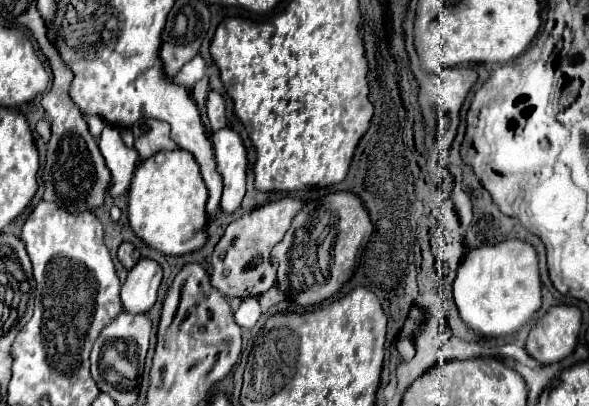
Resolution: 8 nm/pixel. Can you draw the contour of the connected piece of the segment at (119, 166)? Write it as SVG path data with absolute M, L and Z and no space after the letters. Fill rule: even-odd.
M105 126L101 132L99 148L101 148L105 164L111 172L111 180L113 180L109 194L113 198L117 198L119 194L123 194L129 188L129 182L131 182L131 176L135 172L139 156L135 150L131 150L123 144L119 130L109 128L109 126Z

